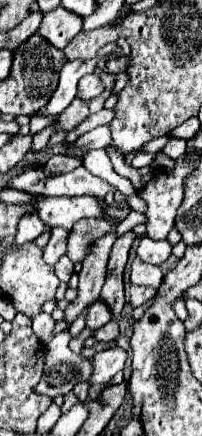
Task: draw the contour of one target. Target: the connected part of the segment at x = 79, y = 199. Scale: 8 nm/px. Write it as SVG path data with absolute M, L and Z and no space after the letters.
M62 196L62 198L34 198L34 206L38 208L38 216L50 226L62 226L72 230L72 226L80 218L98 218L104 220L102 208L92 196Z

